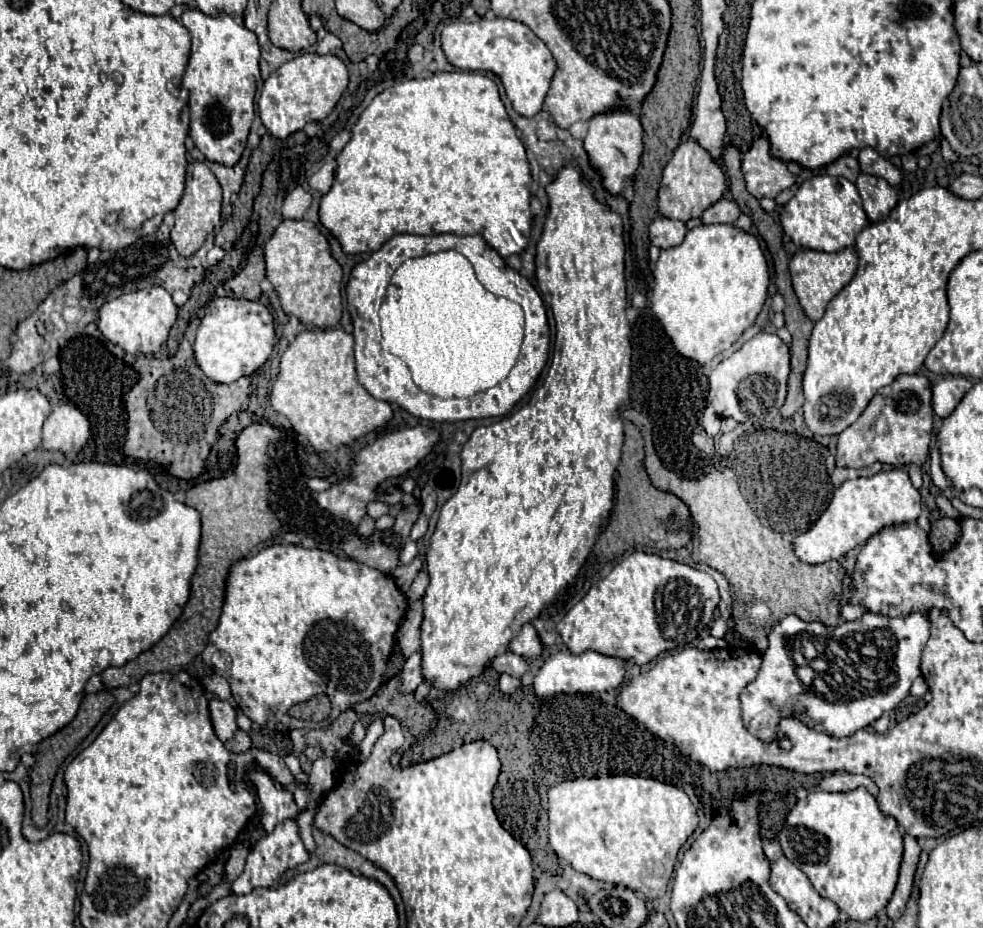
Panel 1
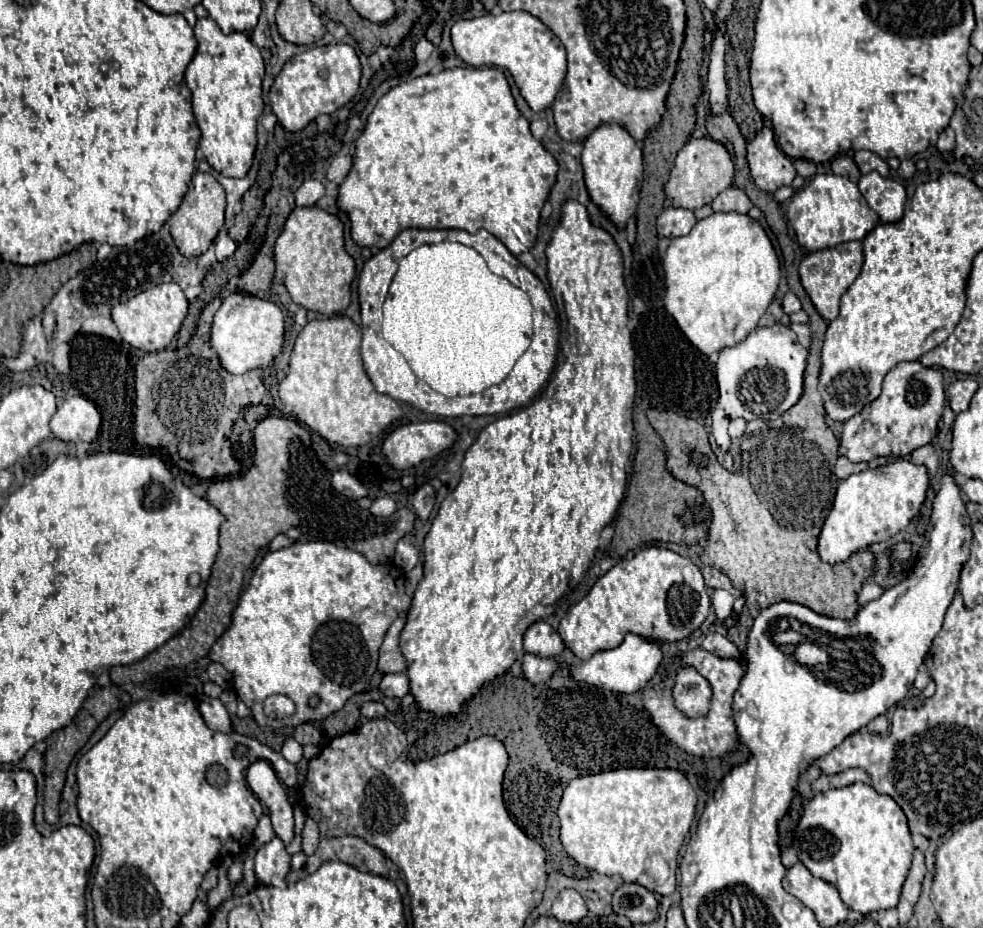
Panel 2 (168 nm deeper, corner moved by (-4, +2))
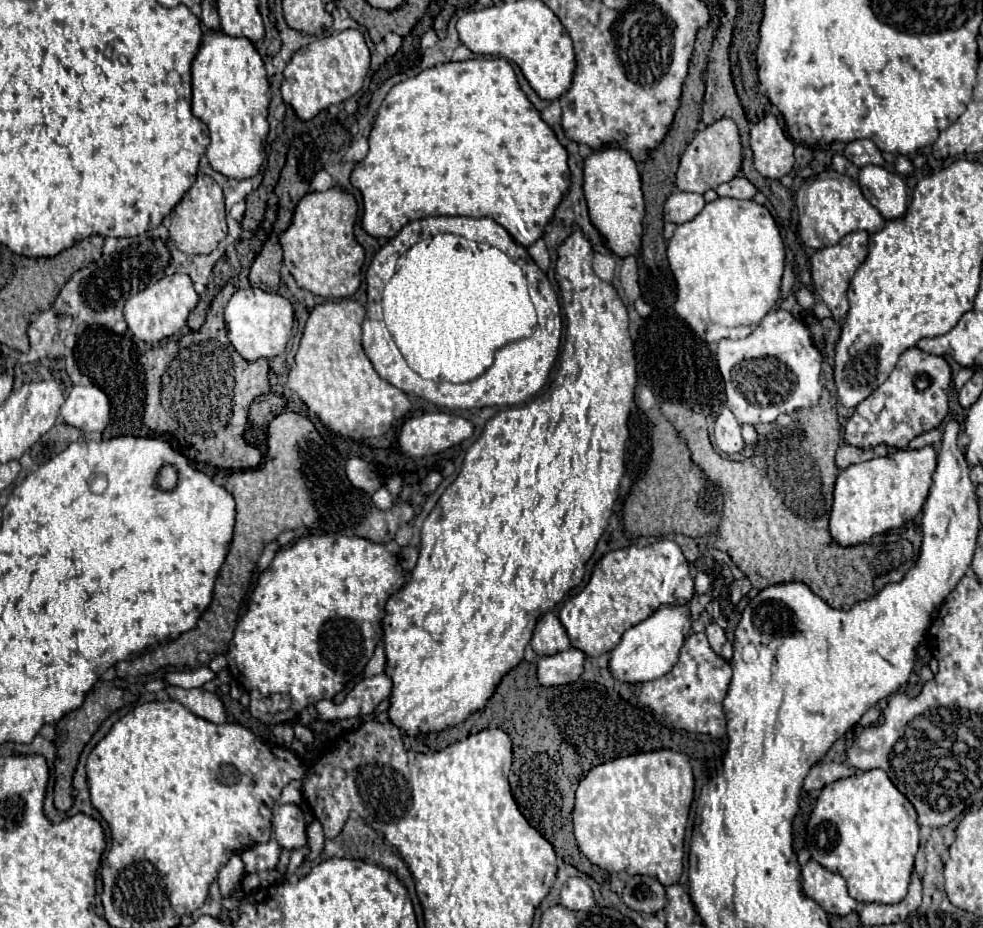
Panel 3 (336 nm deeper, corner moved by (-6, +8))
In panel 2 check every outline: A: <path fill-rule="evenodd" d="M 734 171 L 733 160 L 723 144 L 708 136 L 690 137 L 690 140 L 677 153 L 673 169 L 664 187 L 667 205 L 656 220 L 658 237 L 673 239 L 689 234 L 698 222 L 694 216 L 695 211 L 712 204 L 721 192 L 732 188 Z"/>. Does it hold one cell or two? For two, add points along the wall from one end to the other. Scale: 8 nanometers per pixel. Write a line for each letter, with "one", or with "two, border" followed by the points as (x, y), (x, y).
A: two, border (667, 205), (684, 207), (694, 212)

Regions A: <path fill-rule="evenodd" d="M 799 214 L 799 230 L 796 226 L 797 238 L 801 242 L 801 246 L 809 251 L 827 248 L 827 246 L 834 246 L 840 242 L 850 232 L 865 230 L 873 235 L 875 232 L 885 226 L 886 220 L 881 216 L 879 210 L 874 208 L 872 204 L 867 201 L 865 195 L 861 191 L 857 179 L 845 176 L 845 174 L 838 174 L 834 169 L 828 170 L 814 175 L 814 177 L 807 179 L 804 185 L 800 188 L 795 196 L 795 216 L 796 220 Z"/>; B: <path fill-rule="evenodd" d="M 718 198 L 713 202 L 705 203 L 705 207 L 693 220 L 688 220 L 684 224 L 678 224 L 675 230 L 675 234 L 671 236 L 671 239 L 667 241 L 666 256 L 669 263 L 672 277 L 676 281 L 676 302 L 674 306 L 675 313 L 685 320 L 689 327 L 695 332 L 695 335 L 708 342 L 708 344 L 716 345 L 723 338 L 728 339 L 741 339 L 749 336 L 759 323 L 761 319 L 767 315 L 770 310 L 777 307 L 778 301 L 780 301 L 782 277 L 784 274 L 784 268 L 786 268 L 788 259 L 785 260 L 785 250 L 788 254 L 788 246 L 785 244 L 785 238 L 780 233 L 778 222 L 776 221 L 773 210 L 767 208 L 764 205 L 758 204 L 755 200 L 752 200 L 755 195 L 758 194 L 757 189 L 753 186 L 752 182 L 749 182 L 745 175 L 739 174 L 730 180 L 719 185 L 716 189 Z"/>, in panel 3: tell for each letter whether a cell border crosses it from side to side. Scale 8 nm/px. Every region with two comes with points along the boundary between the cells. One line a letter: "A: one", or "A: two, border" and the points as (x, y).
A: one
B: two, border (718, 197), (728, 196), (751, 199)

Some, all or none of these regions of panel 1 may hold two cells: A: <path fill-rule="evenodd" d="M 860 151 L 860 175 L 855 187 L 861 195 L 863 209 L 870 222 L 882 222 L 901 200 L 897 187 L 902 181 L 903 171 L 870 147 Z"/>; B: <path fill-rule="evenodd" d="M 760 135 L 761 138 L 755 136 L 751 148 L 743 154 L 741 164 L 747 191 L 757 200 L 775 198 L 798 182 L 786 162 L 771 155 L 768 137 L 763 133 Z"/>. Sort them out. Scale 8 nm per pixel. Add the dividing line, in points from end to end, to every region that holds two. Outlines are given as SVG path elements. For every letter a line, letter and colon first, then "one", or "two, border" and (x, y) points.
A: two, border (860, 173), (869, 173), (882, 177), (890, 185), (896, 187)
B: one

